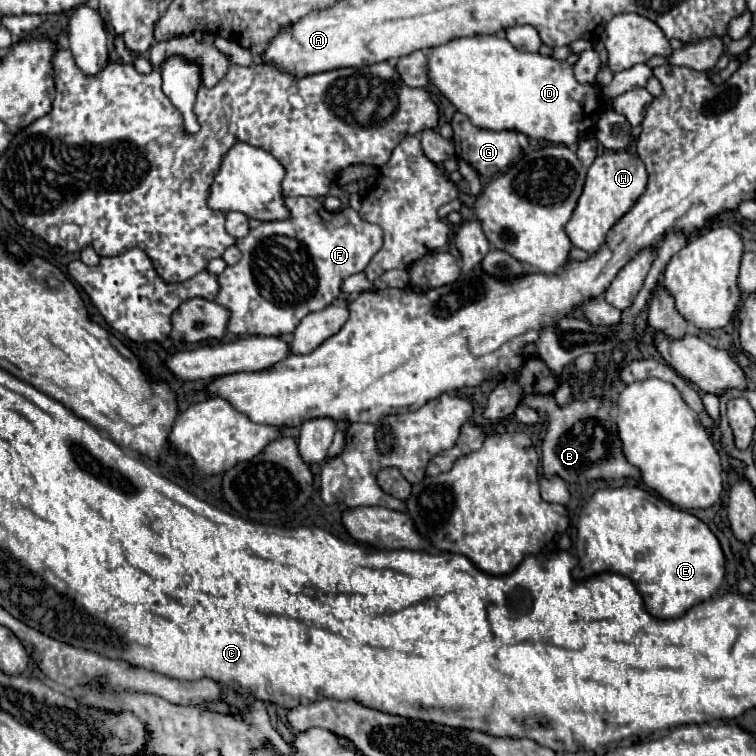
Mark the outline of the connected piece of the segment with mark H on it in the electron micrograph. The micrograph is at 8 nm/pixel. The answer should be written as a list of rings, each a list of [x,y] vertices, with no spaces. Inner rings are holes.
[[[604,152],[592,162],[588,168],[588,176],[584,182],[584,192],[578,200],[578,206],[566,224],[566,234],[574,246],[586,250],[588,254],[596,254],[604,244],[608,232],[614,224],[638,202],[638,198],[646,192],[648,172],[644,162],[630,152]]]

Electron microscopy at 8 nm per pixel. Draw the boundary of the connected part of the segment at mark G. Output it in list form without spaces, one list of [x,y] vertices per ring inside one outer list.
[[[456,112],[452,116],[452,128],[454,128],[454,146],[456,146],[456,156],[466,160],[480,176],[494,176],[509,167],[510,162],[529,146],[529,139],[521,132],[515,130],[502,130],[502,132],[492,132],[482,128],[476,128],[462,112]]]

